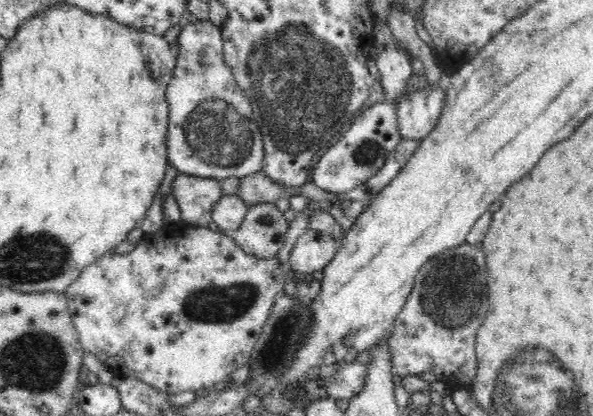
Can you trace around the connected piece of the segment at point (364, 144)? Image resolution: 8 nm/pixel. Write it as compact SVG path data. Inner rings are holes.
M384 101L367 105L354 118L350 129L320 158L311 172L311 181L318 188L337 195L368 182L403 140L399 129L397 104Z

